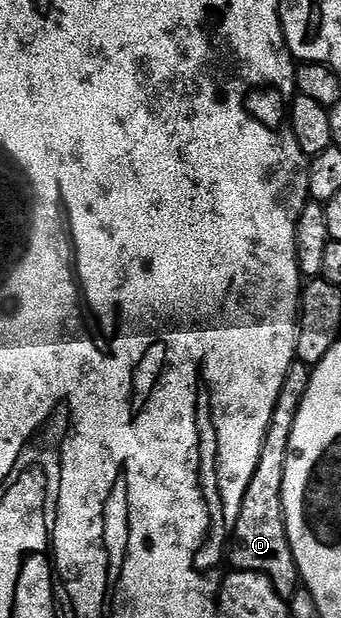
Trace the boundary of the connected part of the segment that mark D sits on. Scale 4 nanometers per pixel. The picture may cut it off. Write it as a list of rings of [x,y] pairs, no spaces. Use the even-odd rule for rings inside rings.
[[[297,359],[292,363],[292,367],[288,367],[284,387],[280,387],[280,399],[276,399],[276,411],[272,411],[272,419],[264,435],[260,463],[256,463],[252,483],[248,483],[248,491],[244,491],[244,503],[240,507],[234,535],[230,538],[228,546],[228,561],[234,564],[231,566],[235,570],[262,573],[273,583],[278,596],[283,599],[288,599],[300,587],[298,564],[292,555],[286,530],[282,488],[284,487],[284,467],[288,459],[288,443],[292,439],[292,427],[296,423],[300,403],[304,403],[304,395],[308,391],[310,371],[311,366]]]

